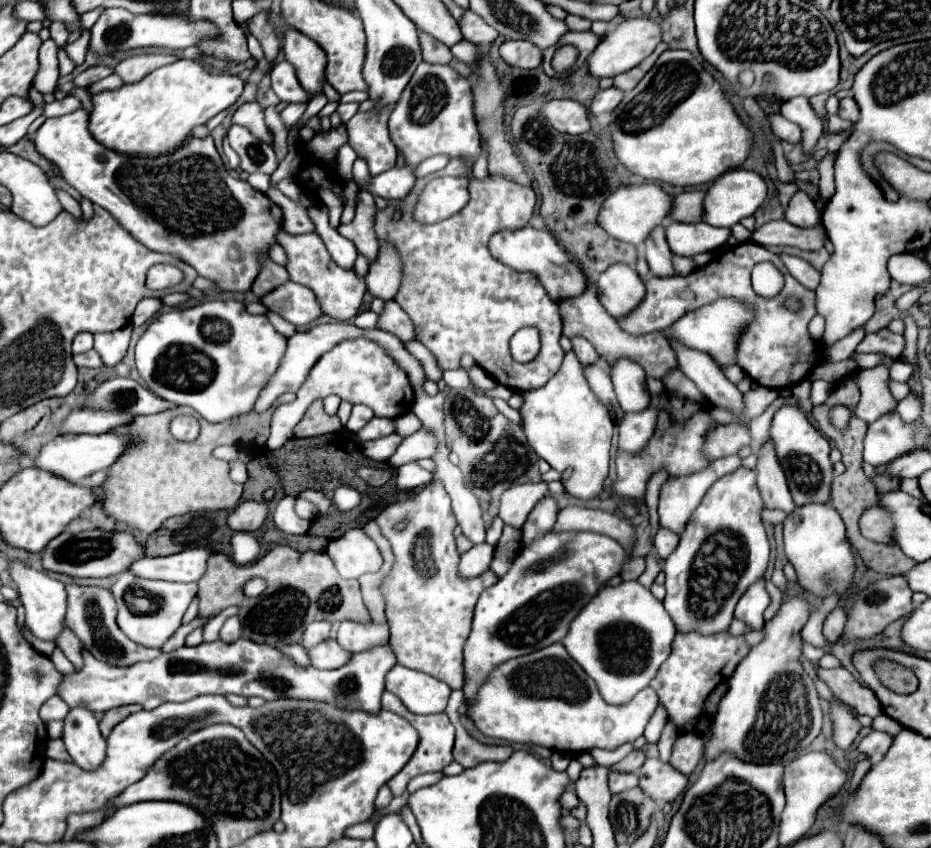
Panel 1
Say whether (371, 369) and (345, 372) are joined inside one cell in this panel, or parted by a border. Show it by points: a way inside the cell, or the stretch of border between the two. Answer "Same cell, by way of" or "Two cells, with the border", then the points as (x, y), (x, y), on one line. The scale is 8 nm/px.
Same cell, by way of (358, 364)

